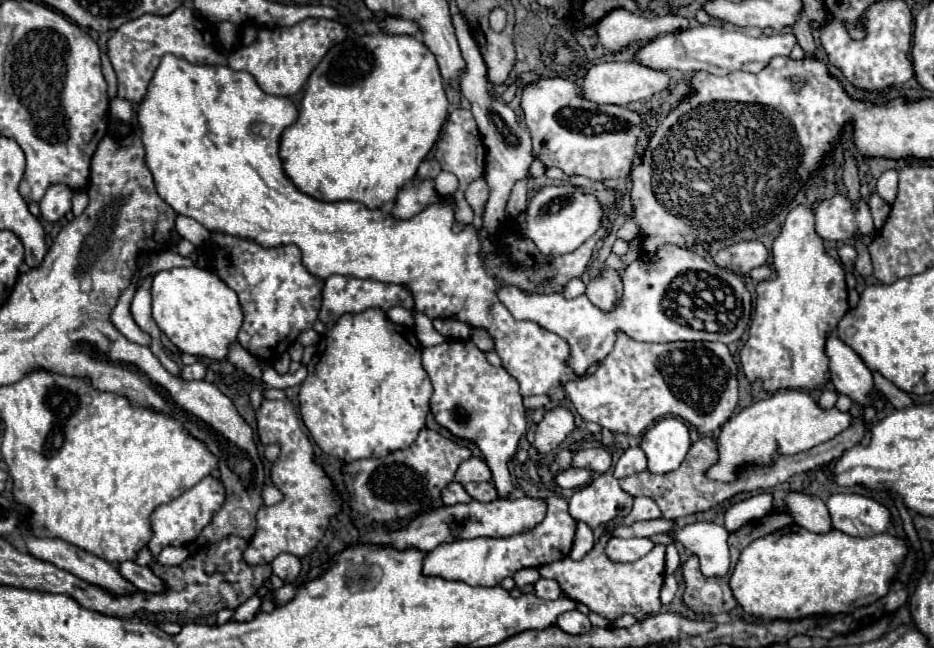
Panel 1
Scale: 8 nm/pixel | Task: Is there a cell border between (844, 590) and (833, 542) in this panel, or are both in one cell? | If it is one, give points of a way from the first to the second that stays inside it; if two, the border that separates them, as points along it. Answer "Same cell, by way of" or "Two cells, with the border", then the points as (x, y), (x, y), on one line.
Same cell, by way of (850, 586), (839, 581)

